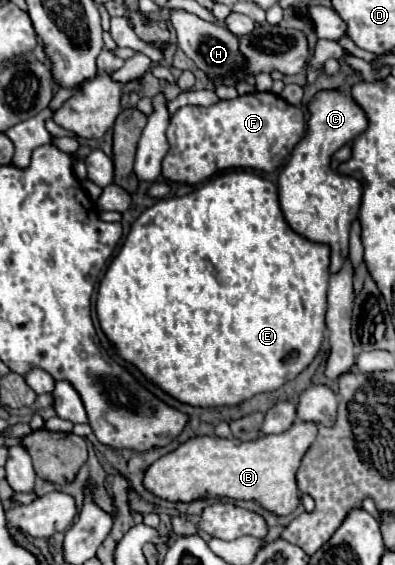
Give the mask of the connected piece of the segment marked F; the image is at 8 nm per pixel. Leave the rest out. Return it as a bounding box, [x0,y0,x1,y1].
[162,93,304,183]

